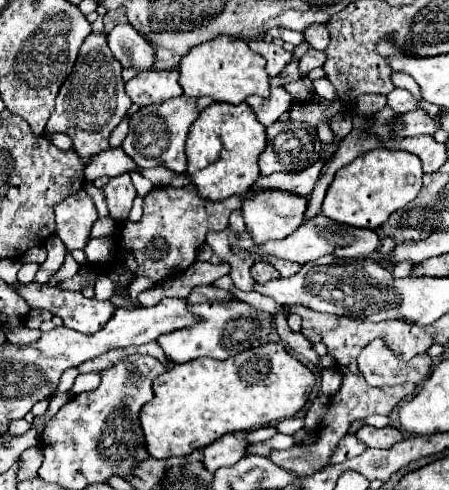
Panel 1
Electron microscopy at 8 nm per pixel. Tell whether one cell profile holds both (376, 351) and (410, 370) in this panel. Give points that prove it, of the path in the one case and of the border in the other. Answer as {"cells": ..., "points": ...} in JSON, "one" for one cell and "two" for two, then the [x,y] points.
{"cells":"one","points":[[392,364]]}

